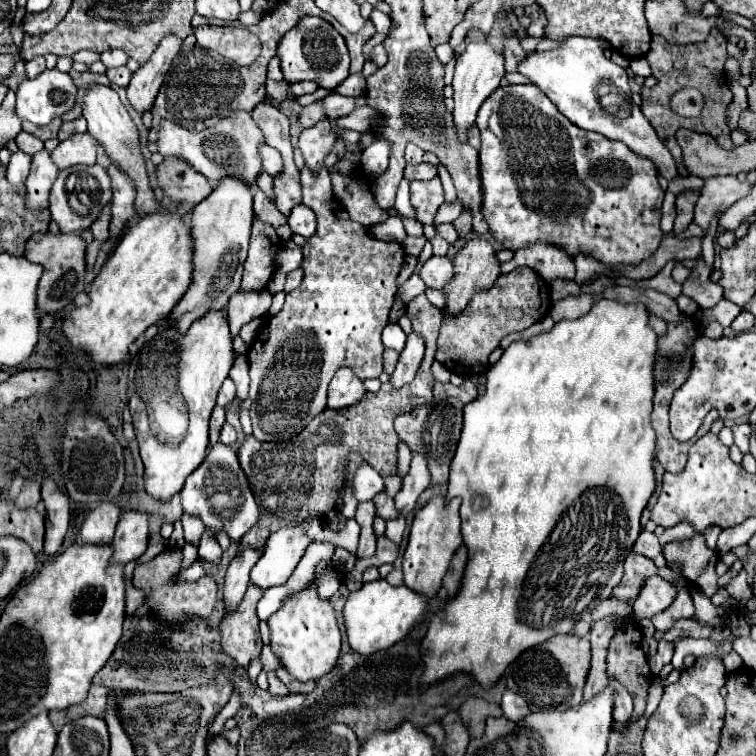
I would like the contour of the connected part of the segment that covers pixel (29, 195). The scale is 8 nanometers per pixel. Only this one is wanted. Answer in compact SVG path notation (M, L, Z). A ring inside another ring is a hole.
M42 150L32 156L32 168L30 176L26 178L26 206L32 212L40 212L48 208L48 194L52 188L52 182L56 180L58 170L56 164L52 164L50 152Z

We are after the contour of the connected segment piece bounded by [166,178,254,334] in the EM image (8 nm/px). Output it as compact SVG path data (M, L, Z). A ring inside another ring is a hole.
M224 178L220 186L192 210L192 286L188 286L188 292L168 316L168 328L176 326L180 334L186 334L192 322L204 318L204 314L226 308L230 296L240 288L252 220L252 190L234 178Z

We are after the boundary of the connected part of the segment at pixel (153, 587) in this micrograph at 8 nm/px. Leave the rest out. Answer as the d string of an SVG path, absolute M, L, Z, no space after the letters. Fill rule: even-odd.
M166 548L150 562L138 564L134 568L134 578L132 578L132 584L148 594L146 604L150 604L150 608L170 624L180 622L186 616L208 618L216 602L216 582L212 578L200 578L196 582L182 582L182 584L174 582L180 572L180 562L182 562L182 552L178 548Z

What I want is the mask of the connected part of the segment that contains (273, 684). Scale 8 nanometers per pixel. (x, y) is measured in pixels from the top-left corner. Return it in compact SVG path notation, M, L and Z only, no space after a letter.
M275 671L269 672L267 674L267 678L268 678L268 684L269 684L269 687L268 687L269 693L271 693L274 696L280 696L280 697L284 697L289 694L288 689L276 676Z

